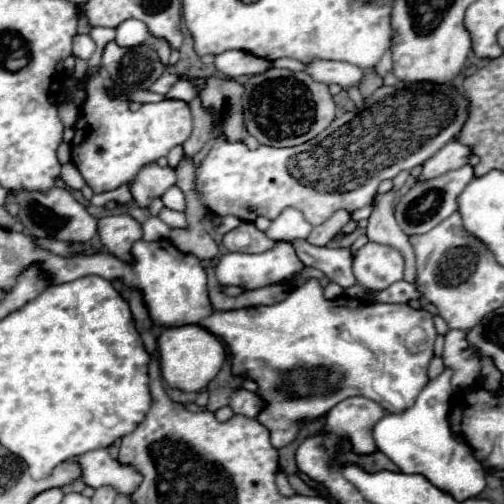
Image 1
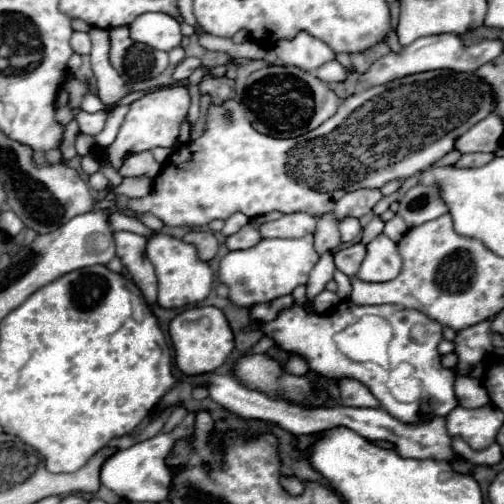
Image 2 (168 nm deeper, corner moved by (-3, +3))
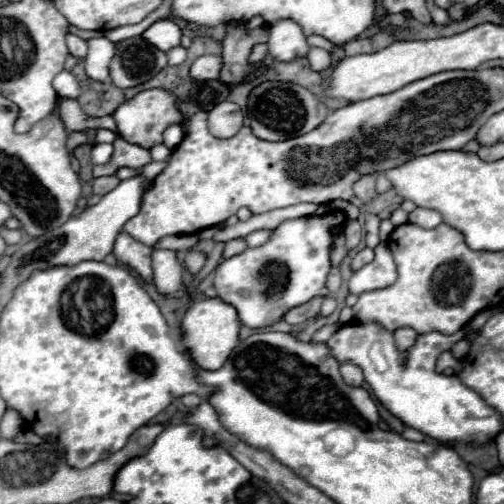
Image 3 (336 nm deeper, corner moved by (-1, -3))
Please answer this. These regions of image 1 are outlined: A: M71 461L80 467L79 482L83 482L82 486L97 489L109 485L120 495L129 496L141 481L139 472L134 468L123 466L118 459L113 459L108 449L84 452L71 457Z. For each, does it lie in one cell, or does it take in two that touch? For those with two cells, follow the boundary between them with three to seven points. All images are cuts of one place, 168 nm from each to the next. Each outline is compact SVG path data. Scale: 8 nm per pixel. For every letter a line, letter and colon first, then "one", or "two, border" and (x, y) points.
A: one

